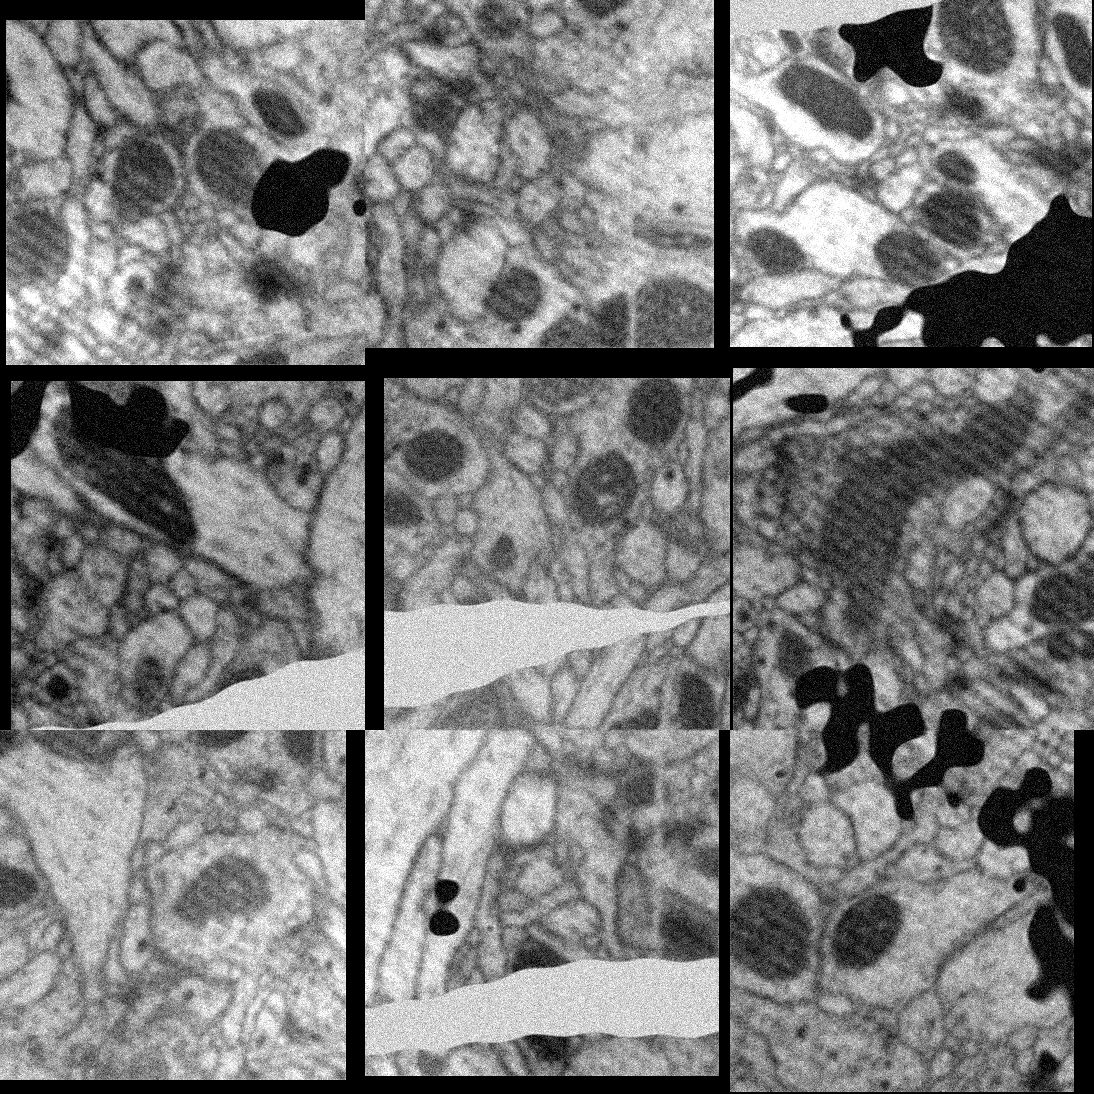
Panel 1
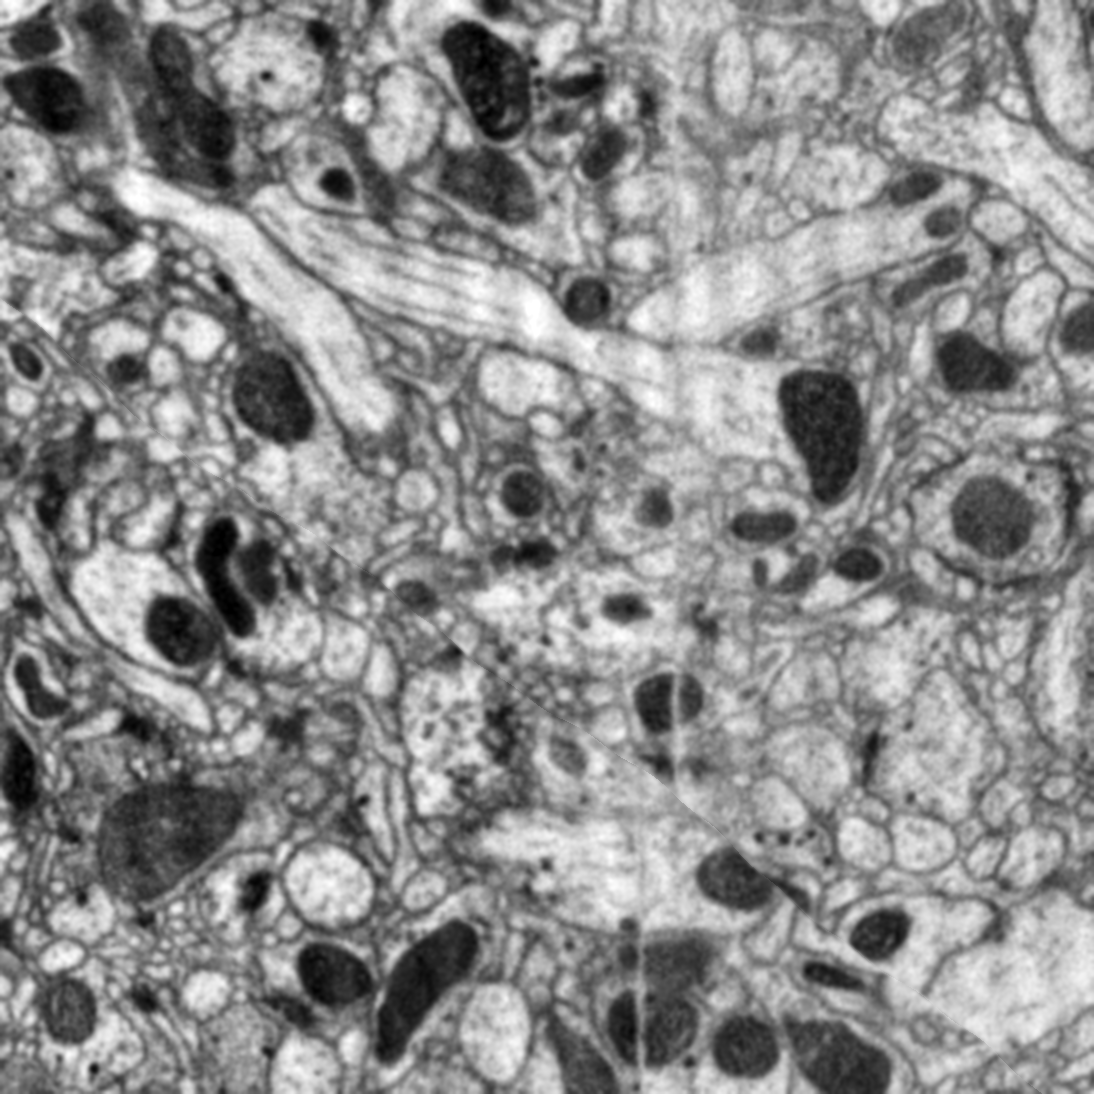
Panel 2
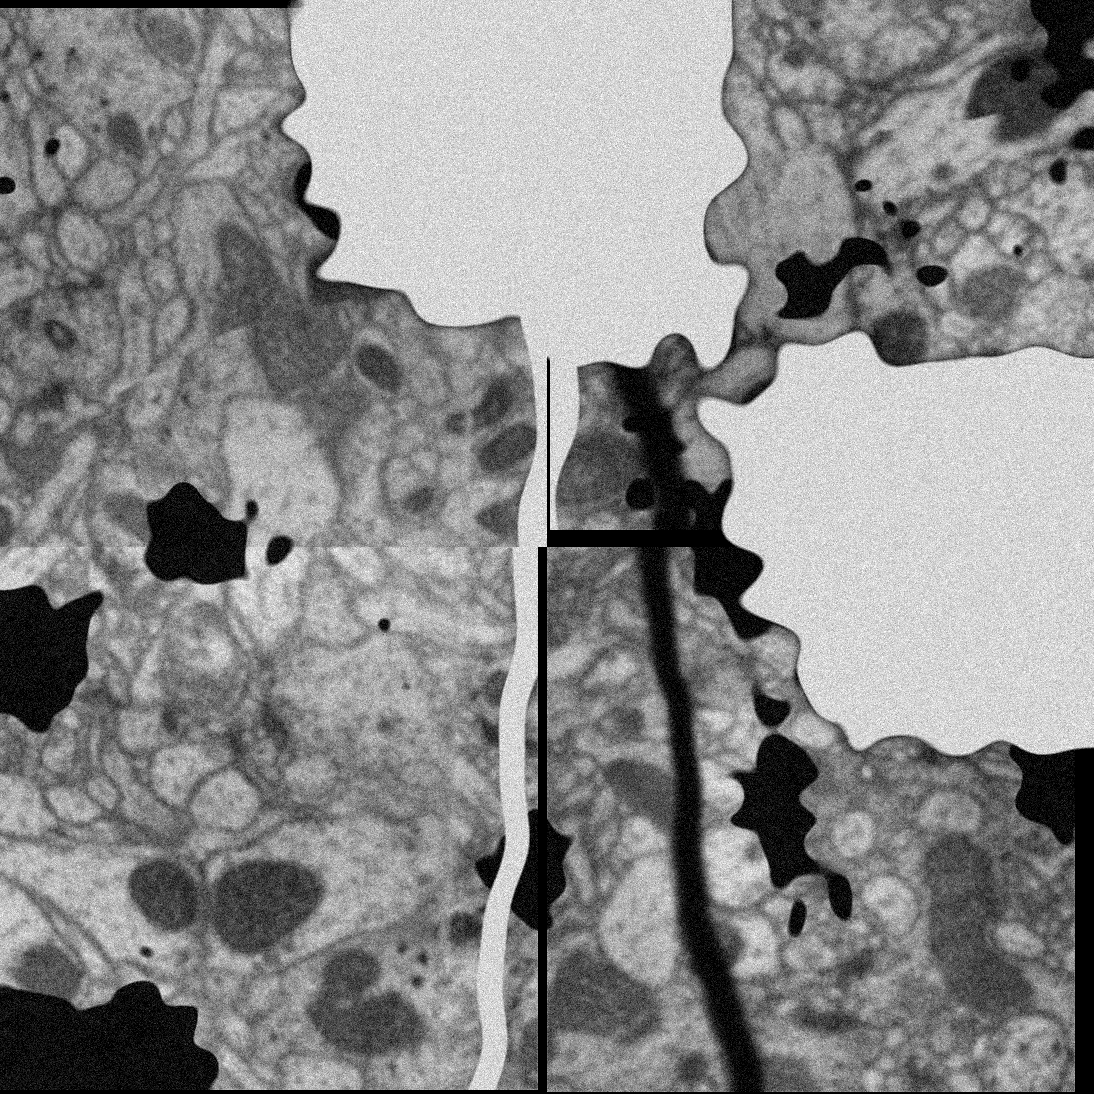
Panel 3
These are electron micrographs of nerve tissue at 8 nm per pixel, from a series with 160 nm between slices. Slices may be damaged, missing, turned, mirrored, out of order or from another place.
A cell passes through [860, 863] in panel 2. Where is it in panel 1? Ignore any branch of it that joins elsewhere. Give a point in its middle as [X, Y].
[827, 838]

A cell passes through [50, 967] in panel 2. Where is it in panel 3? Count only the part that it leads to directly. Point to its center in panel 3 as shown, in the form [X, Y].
[1015, 938]

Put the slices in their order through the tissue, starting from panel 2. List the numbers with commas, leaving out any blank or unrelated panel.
2, 1, 3

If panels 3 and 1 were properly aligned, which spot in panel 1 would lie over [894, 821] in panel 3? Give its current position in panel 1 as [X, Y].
[922, 469]

